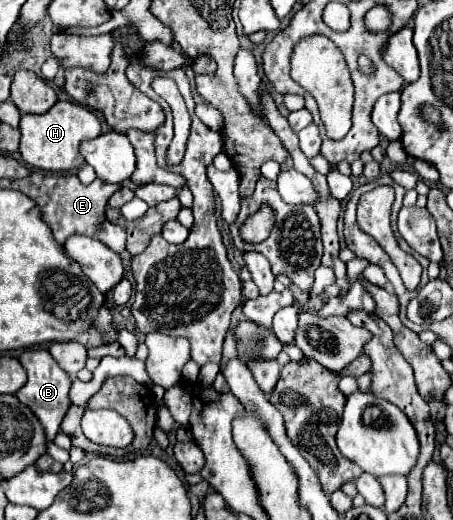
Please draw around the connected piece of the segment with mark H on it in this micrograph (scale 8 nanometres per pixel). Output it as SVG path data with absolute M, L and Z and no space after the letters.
M57 101L51 107L51 111L43 113L43 115L23 115L19 131L21 131L19 151L21 151L23 161L29 167L59 173L59 171L79 169L85 163L85 159L79 153L79 143L99 137L101 135L101 121L91 109L87 109L79 103Z

